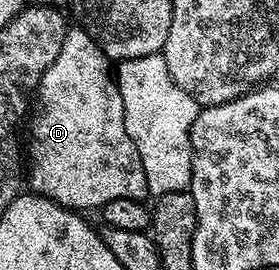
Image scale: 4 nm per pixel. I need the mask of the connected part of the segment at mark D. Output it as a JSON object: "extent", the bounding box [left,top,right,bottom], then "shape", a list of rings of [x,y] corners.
{"extent":[27,27,150,211],"shape":[[[80,27],[70,28],[63,39],[63,47],[59,47],[59,55],[51,67],[43,75],[43,79],[37,85],[35,90],[35,109],[37,105],[37,114],[33,117],[33,126],[29,133],[33,138],[27,141],[27,185],[32,192],[41,197],[46,197],[52,201],[58,201],[69,209],[86,211],[85,209],[100,210],[102,205],[111,203],[111,199],[135,199],[136,201],[145,201],[150,196],[147,187],[147,175],[143,175],[143,163],[139,159],[139,151],[135,151],[135,143],[131,143],[131,135],[127,135],[127,127],[124,126],[123,115],[123,95],[117,86],[116,76],[111,72],[110,58],[106,57],[101,46],[93,40],[90,33],[85,32]]]}

